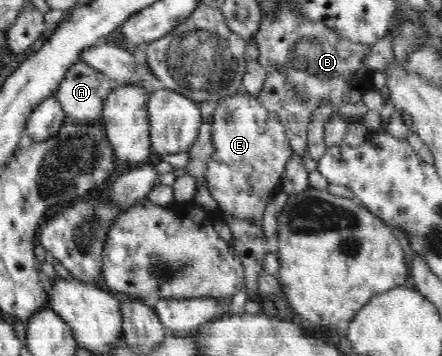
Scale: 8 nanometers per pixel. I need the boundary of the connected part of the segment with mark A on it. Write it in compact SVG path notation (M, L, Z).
M78 61L70 66L54 95L68 119L94 122L116 84L105 73Z

